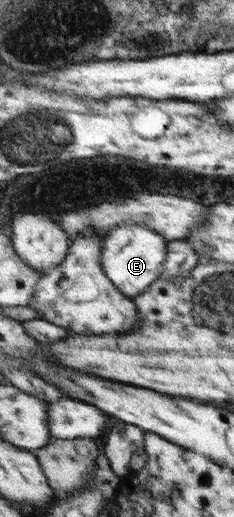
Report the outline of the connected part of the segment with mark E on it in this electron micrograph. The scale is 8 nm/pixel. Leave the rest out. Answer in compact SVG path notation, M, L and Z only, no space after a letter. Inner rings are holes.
M123 223L109 231L103 239L102 262L104 273L129 298L137 297L162 277L168 255L167 239L157 231L139 223Z

